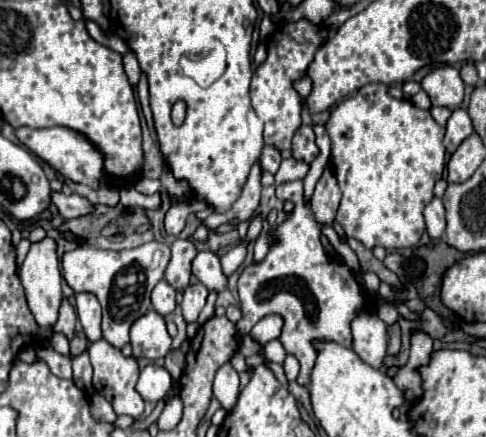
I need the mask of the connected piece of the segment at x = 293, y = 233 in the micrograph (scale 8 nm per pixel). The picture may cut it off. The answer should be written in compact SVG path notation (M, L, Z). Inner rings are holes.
M294 204L294 212L272 232L270 242L272 244L264 260L246 266L238 278L242 318L236 328L240 336L246 336L266 314L280 314L284 318L280 342L288 354L294 354L300 360L300 374L296 378L298 384L308 386L310 370L316 360L316 350L310 342L314 338L322 338L350 346L350 322L364 306L364 300L350 268L330 260L324 252L320 226L316 224L308 204Z

